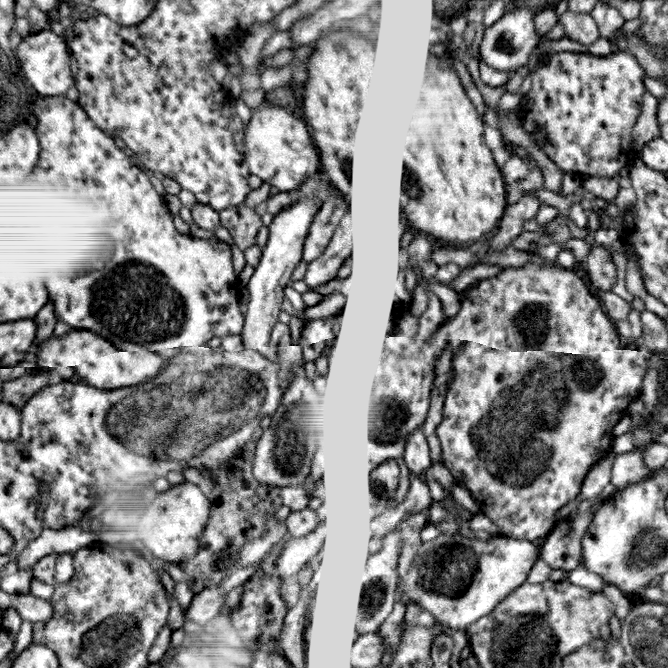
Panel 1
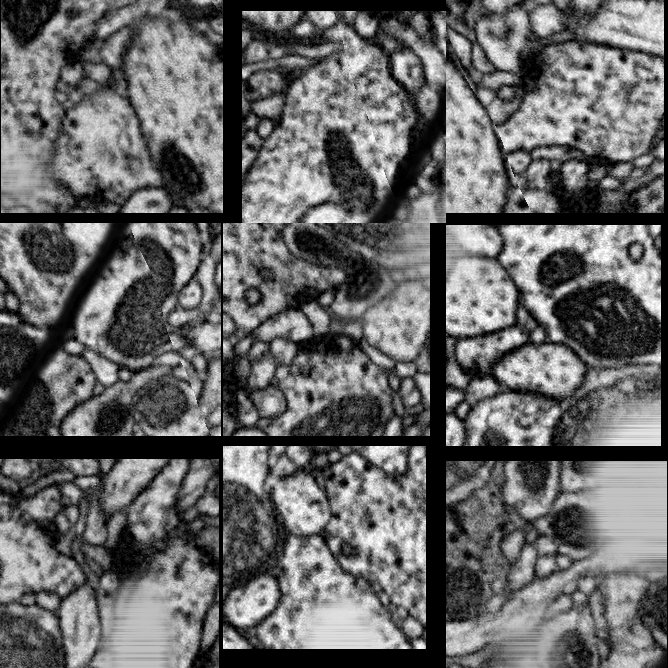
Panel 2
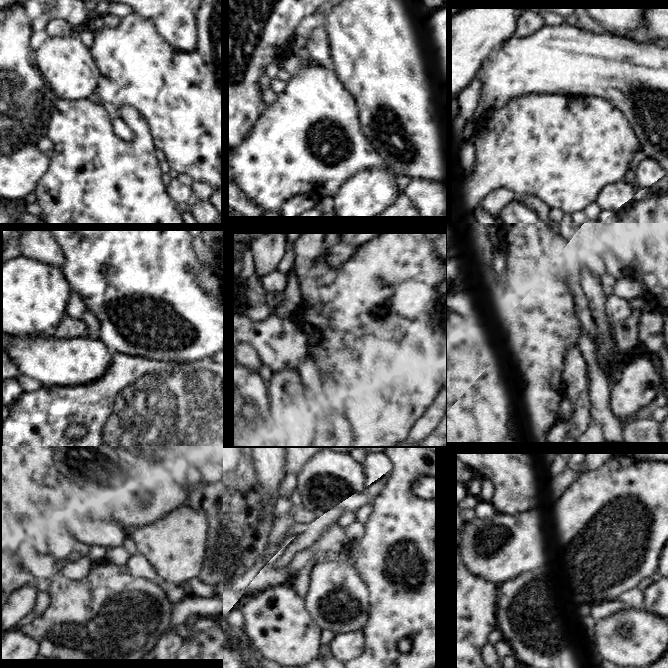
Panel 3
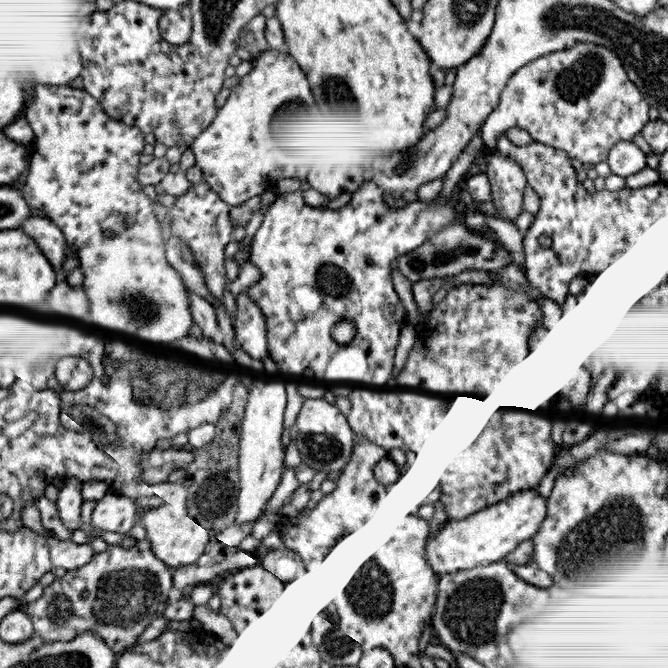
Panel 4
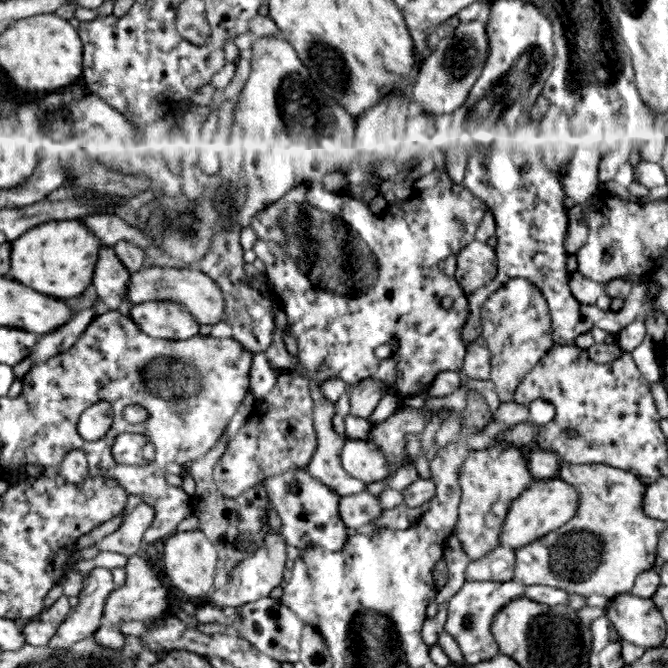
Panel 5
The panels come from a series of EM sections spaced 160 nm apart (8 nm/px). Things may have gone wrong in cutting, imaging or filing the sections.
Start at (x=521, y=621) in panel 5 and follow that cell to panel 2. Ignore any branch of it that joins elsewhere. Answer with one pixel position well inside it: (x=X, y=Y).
(x=105, y=421)

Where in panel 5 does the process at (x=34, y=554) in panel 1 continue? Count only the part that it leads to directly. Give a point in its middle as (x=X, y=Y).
(x=128, y=541)

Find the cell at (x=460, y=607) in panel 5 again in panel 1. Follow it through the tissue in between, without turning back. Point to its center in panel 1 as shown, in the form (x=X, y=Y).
(x=519, y=649)

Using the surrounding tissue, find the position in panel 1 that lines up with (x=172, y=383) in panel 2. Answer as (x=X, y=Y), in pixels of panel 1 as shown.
(x=667, y=614)

